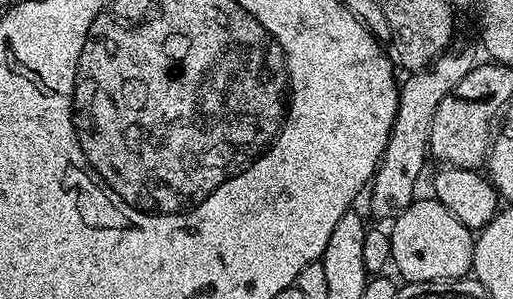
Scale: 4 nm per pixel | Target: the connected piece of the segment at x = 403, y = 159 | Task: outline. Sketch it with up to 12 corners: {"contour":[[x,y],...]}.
{"contour":[[440,52],[402,78],[389,143],[369,182],[371,213],[416,200],[437,103],[473,67]]}

